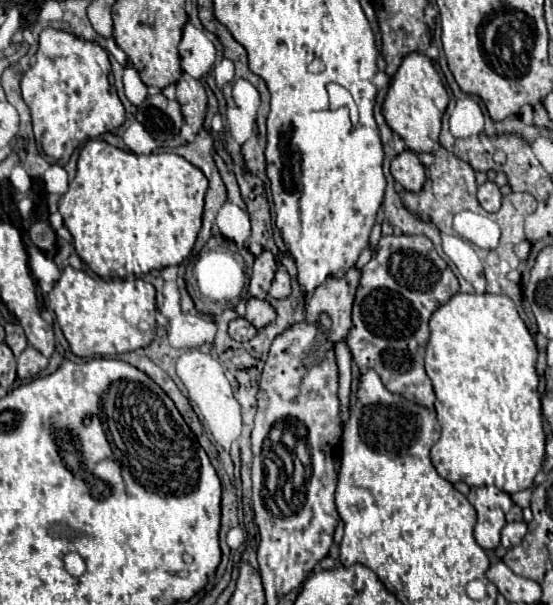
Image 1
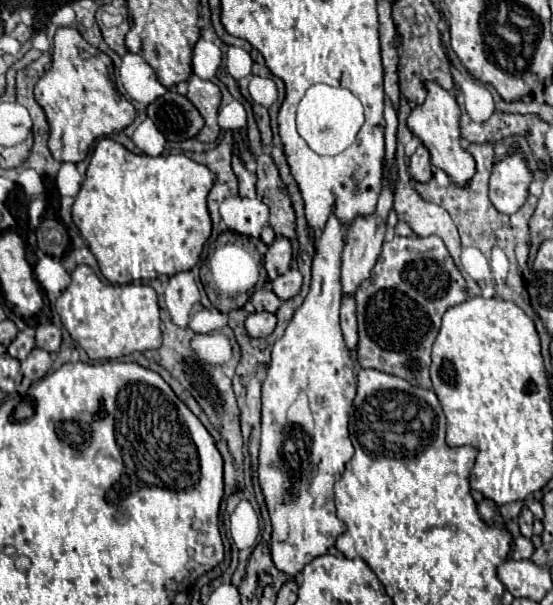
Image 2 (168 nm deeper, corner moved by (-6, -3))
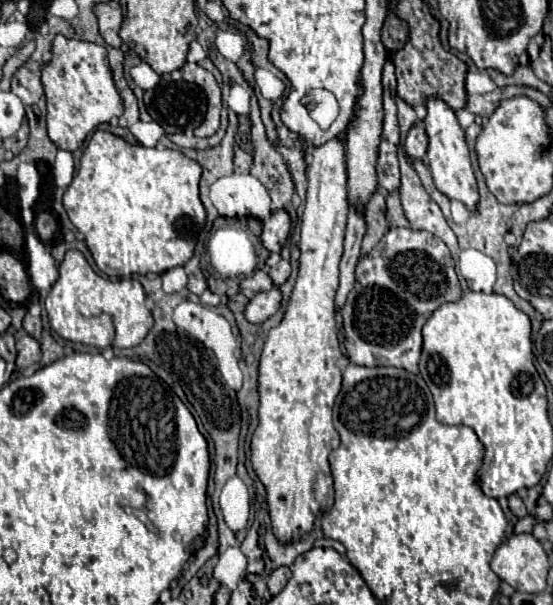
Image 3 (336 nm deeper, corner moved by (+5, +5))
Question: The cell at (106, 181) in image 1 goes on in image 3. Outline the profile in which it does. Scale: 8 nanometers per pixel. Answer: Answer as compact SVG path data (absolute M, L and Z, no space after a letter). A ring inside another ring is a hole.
M97 130L83 152L79 172L65 190L63 206L73 226L85 234L85 244L103 274L113 278L149 272L163 274L169 268L183 266L193 256L199 230L205 224L205 208L199 200L199 178L201 166L179 150L145 148L141 144L129 144L111 132Z

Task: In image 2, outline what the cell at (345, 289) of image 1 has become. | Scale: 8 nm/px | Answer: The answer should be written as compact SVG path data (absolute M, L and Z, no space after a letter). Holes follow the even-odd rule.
M384 180L384 188L382 188L382 194L378 198L376 212L368 218L358 218L348 230L348 238L346 238L346 244L342 250L342 274L340 274L344 296L354 296L358 286L370 276L370 272L372 272L372 268L380 256L380 248L384 242L384 232L386 232L386 216L390 210L392 210L392 192L388 190L388 184Z

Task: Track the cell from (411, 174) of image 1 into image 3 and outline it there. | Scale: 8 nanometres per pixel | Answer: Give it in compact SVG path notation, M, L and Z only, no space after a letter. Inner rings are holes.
M413 126L405 138L405 152L413 158L413 160L423 160L423 156L427 154L427 146L429 146L429 140L427 140L427 134L425 134L425 128L421 126Z

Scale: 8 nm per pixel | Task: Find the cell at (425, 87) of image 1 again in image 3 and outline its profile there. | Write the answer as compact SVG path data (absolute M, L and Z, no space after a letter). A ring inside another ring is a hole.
M435 96L429 98L429 102L427 102L425 132L429 136L427 158L429 158L429 168L431 168L435 188L441 194L445 194L449 200L459 200L467 206L467 210L475 212L477 204L479 204L479 192L477 192L477 180L475 180L471 160L469 160L469 148L465 142L465 132L459 126L455 112Z

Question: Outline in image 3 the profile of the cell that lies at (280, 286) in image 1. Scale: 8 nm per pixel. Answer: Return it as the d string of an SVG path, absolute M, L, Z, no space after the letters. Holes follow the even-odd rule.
M279 260L271 270L269 270L269 276L273 280L275 286L281 286L289 276L291 276L291 266L287 260Z

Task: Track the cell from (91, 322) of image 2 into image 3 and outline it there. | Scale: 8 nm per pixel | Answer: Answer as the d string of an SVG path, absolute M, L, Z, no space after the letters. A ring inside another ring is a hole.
M69 250L65 254L59 266L59 278L45 300L45 308L51 328L61 338L95 348L139 346L153 328L153 316L145 306L143 286L133 278L115 282L99 276L79 250Z

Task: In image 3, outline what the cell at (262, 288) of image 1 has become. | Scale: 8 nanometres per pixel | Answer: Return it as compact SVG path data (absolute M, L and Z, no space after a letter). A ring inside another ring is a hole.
M285 208L275 210L271 218L263 224L263 234L261 234L263 246L269 252L281 252L283 244L289 238L289 230L291 230L291 220L289 220L287 210Z

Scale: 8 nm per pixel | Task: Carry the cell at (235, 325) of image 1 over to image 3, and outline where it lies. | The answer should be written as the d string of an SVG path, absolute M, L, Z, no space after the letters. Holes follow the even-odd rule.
M273 286L269 292L259 292L249 304L247 304L247 310L245 310L245 318L253 324L261 324L265 322L267 318L271 318L277 308L281 304L281 290L277 286Z

